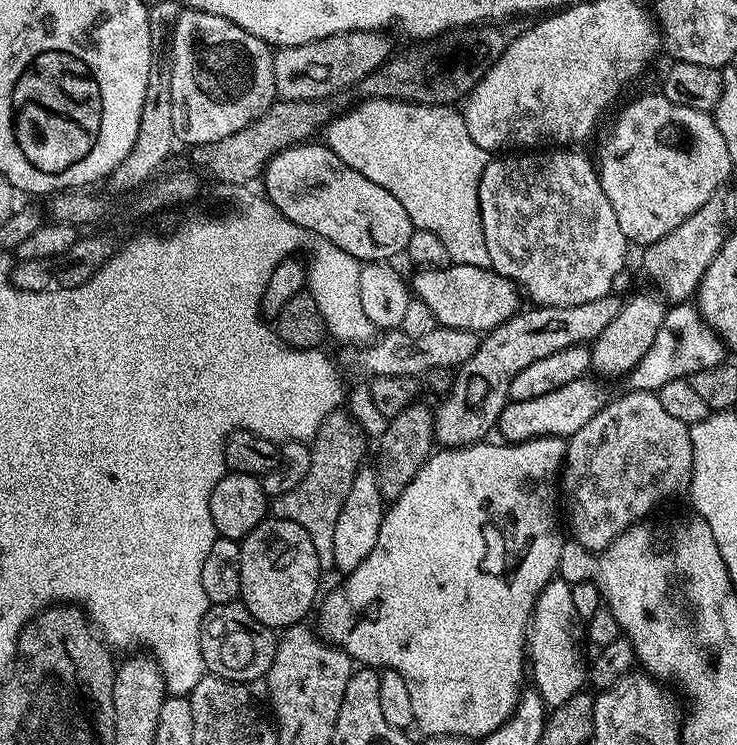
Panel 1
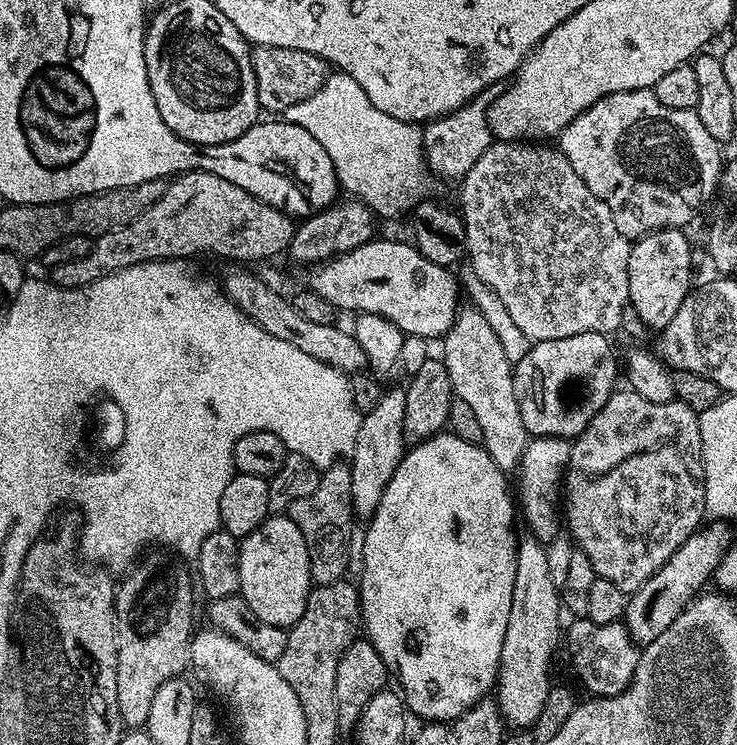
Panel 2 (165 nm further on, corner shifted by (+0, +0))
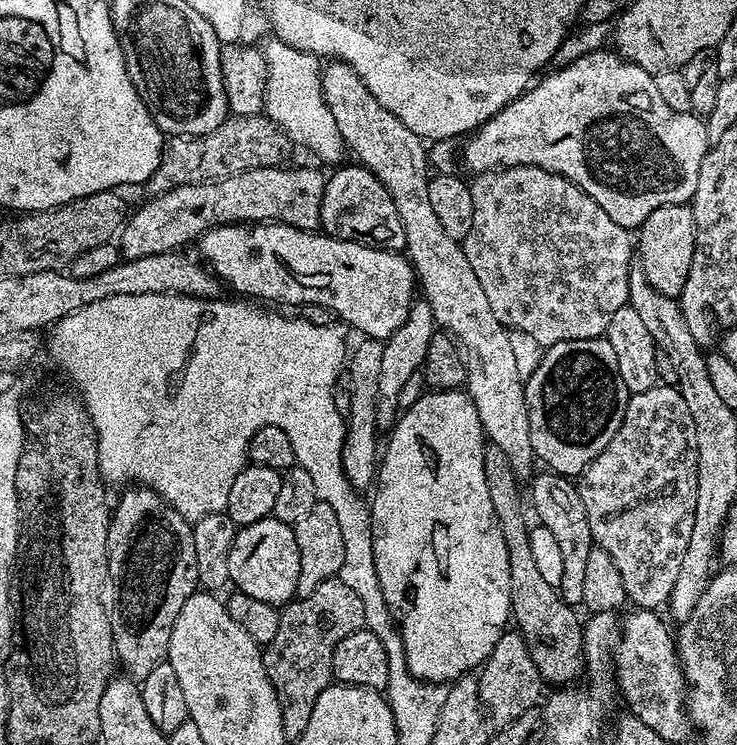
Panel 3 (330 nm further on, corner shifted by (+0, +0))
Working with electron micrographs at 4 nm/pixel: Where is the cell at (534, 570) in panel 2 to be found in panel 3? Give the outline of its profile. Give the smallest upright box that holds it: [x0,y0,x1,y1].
[320,62,534,478]

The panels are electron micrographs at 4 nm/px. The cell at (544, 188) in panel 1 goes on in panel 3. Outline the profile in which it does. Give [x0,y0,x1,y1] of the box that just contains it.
[462,164,634,346]

